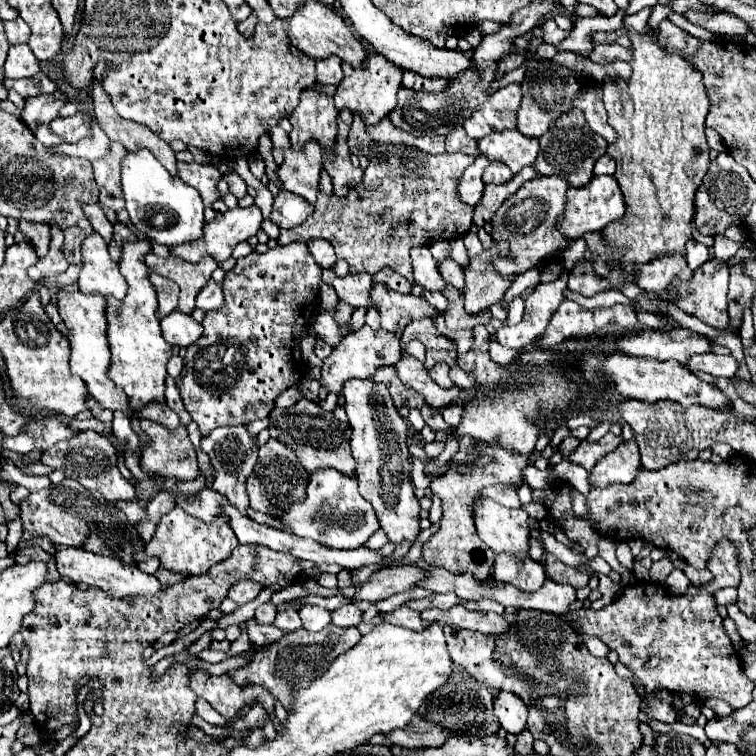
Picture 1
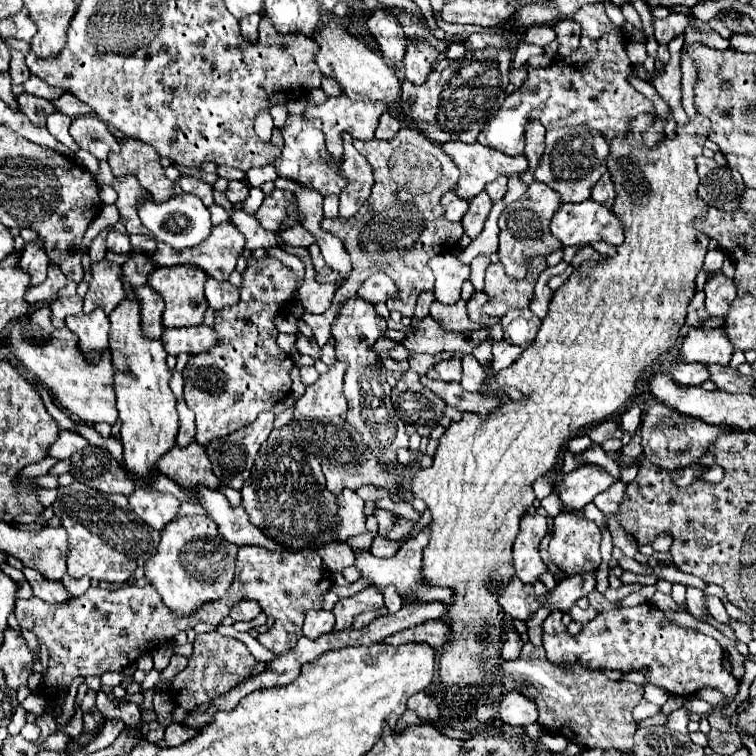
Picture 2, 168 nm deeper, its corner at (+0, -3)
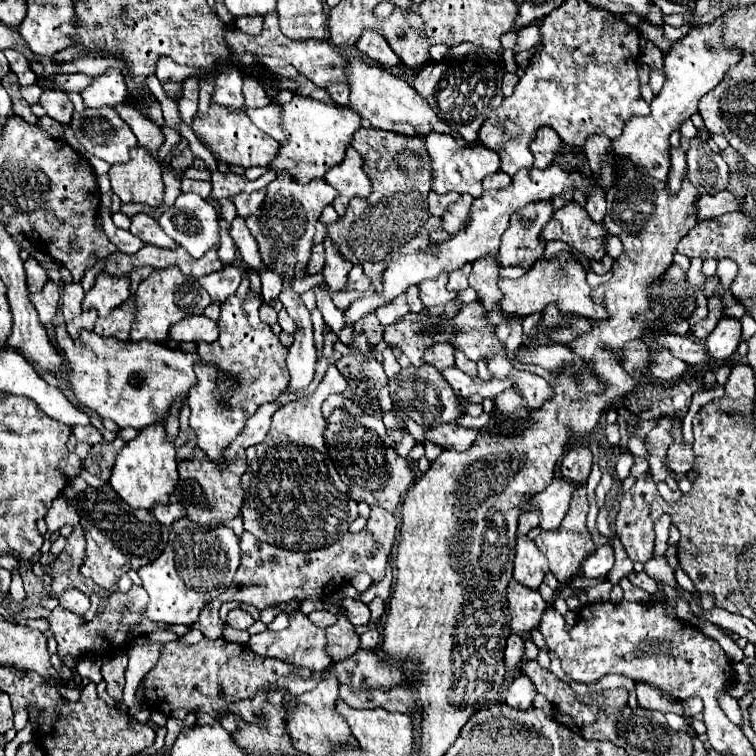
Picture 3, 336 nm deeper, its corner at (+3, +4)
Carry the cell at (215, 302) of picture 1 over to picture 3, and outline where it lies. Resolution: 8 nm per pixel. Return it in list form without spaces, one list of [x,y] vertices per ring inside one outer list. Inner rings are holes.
[[[227,266],[219,272],[211,272],[203,278],[199,278],[199,284],[209,292],[211,300],[227,300],[231,294],[235,294],[235,290],[239,288],[239,282],[241,282],[241,276],[243,272],[235,266]]]

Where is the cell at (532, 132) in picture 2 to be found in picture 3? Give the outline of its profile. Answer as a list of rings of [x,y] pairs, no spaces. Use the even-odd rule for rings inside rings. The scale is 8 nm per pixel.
[[[543,126],[543,128],[537,130],[537,134],[531,140],[529,148],[531,148],[531,154],[535,156],[535,166],[537,168],[547,168],[553,162],[553,156],[561,148],[561,140],[559,140],[557,132]]]

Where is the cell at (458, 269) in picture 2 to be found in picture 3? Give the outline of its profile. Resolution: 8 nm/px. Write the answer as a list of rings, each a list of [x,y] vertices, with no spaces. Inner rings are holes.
[[[465,264],[463,268],[455,270],[449,274],[449,282],[447,282],[447,290],[453,290],[453,292],[461,292],[467,288],[467,276],[471,272],[471,264]]]

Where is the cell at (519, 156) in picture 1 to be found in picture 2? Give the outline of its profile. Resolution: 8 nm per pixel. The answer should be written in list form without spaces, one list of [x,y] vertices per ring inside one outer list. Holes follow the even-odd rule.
[[[450,141],[450,143],[444,143],[442,145],[442,151],[454,161],[454,165],[458,167],[460,171],[460,179],[456,183],[456,189],[454,193],[460,197],[460,199],[472,199],[476,197],[480,191],[484,191],[484,185],[498,179],[500,175],[512,175],[512,173],[524,173],[528,169],[528,163],[526,163],[526,157],[520,155],[520,157],[508,157],[504,153],[500,153],[498,149],[492,149],[492,147],[484,147],[480,143],[474,143],[474,145],[466,145],[462,141]]]

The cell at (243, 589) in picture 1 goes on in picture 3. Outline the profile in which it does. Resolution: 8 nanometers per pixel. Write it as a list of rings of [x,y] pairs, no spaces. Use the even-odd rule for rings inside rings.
[[[233,608],[227,614],[227,624],[233,626],[233,628],[237,628],[237,630],[247,630],[253,622],[255,622],[253,616],[247,610],[243,610],[243,608]]]

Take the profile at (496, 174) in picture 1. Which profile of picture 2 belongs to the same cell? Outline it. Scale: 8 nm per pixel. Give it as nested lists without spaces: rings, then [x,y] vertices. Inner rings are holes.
[[[504,175],[486,185],[486,193],[490,195],[492,201],[500,201],[506,195],[506,191],[508,191],[508,187],[506,187],[506,177]]]

